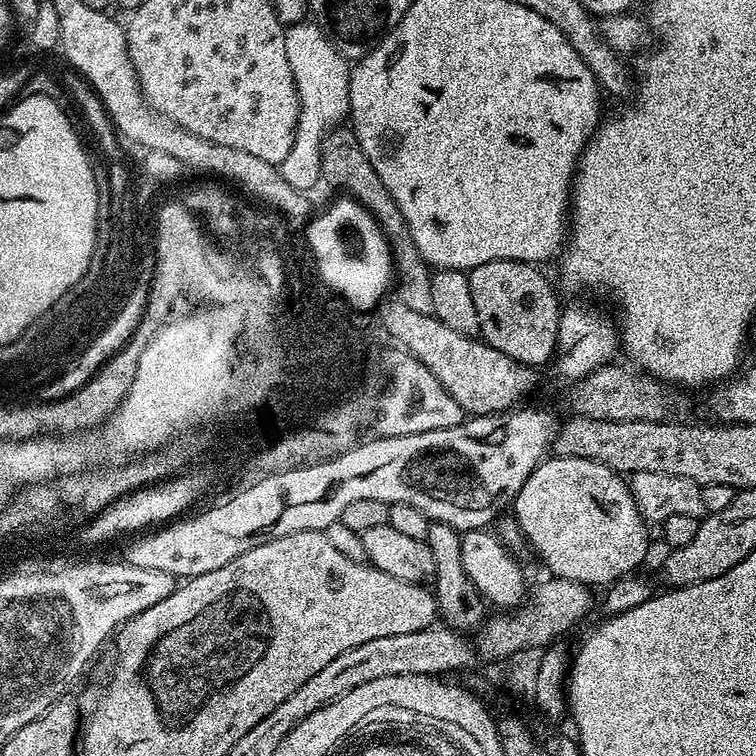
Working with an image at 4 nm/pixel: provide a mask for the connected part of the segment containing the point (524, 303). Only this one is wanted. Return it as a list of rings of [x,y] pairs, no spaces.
[[[495,260],[469,269],[467,275],[484,343],[529,366],[541,366],[553,359],[562,311],[551,282],[540,270],[521,260]]]

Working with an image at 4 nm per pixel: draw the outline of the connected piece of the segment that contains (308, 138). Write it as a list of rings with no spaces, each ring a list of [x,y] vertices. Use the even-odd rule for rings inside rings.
[[[315,22],[287,25],[284,29],[284,41],[286,62],[290,62],[290,74],[294,74],[300,109],[294,130],[294,146],[290,146],[290,154],[282,158],[278,171],[292,188],[308,190],[311,184],[321,183],[320,143],[324,141],[325,132],[343,125],[349,115],[350,64]]]

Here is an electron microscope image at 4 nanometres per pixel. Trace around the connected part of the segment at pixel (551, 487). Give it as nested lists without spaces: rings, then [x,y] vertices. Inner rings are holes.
[[[553,455],[540,461],[538,467],[526,478],[522,490],[514,501],[514,519],[522,530],[527,547],[544,559],[553,577],[573,580],[579,584],[607,586],[624,576],[635,573],[648,556],[650,543],[647,523],[635,504],[629,481],[612,468],[602,466],[590,458],[566,458]]]

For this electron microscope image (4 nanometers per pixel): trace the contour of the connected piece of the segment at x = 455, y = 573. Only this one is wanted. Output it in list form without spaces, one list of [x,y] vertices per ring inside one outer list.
[[[431,521],[427,528],[426,541],[430,546],[435,570],[432,575],[432,590],[436,598],[437,611],[441,621],[449,628],[459,632],[472,632],[479,629],[487,619],[488,604],[472,584],[472,580],[462,566],[461,535],[455,528],[445,523]]]

